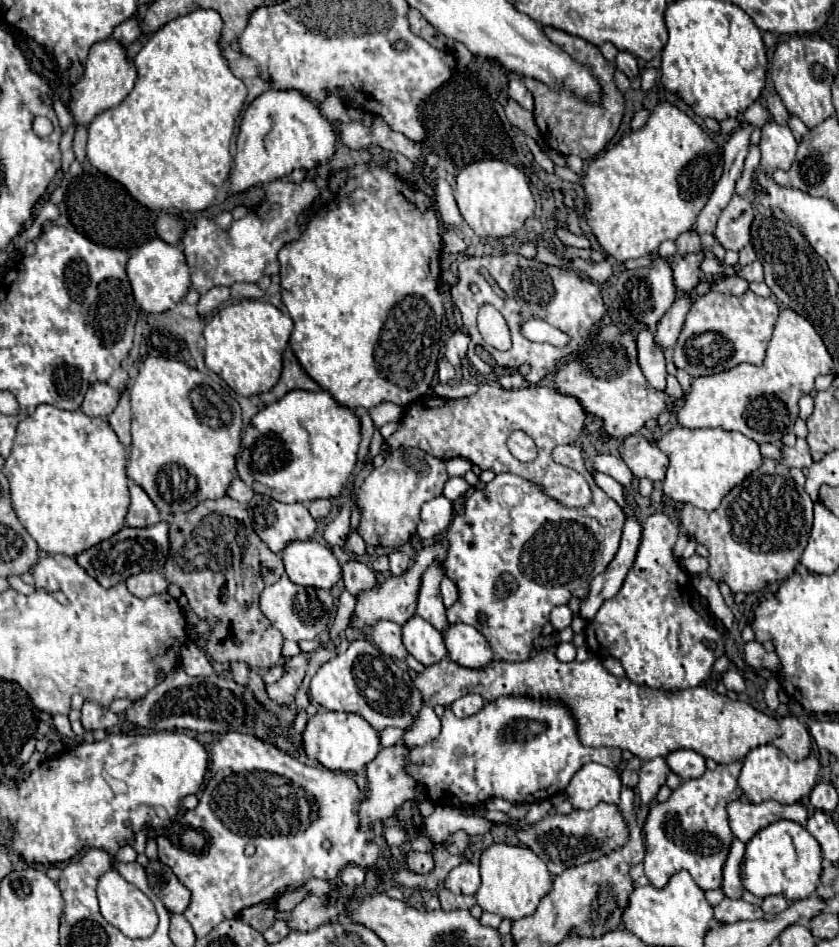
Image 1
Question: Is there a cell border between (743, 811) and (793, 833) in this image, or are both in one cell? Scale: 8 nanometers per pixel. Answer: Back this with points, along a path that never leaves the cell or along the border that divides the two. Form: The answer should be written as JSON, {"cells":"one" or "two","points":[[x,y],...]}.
{"cells":"two","points":[[745,844],[760,829],[765,829],[776,821],[795,821],[805,826]]}

